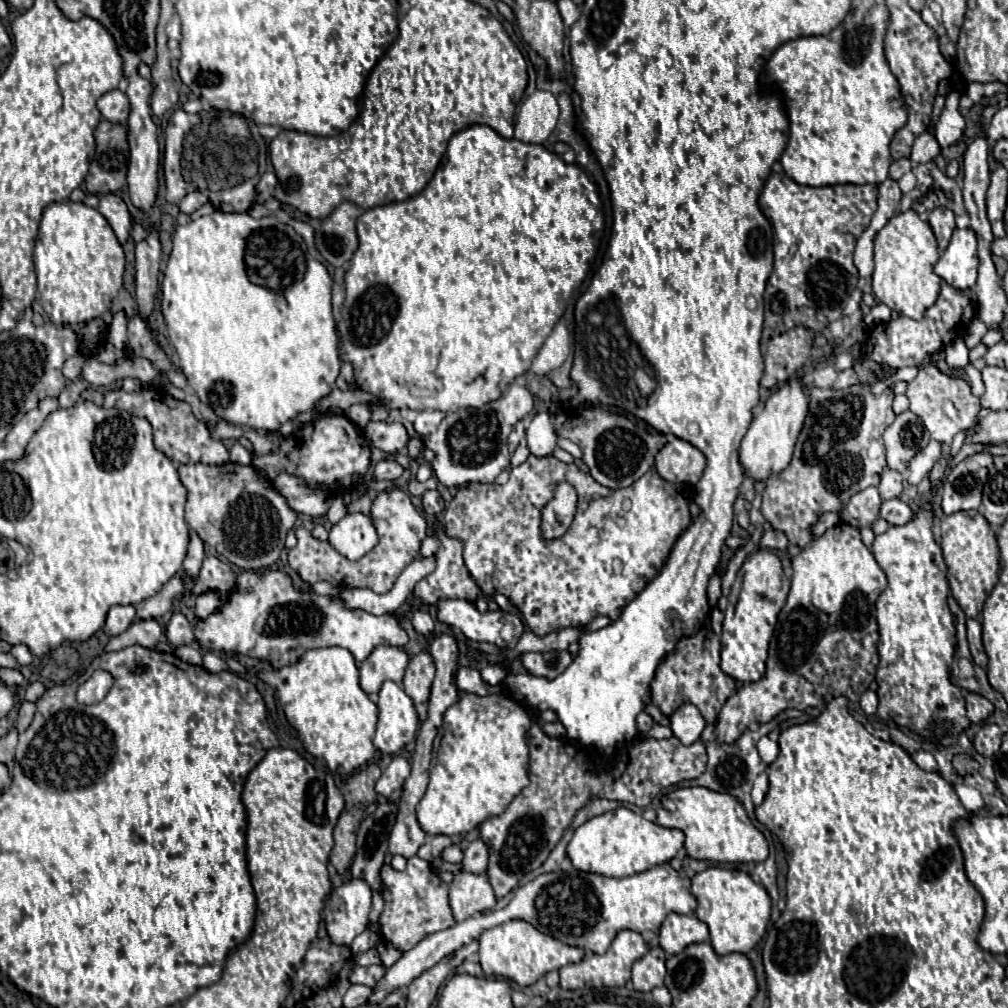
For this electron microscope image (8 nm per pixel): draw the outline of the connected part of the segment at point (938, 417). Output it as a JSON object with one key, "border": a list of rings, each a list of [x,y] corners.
{"border":[[[934,364],[926,366],[924,370],[920,370],[918,376],[912,382],[908,382],[906,396],[910,400],[910,410],[924,420],[926,430],[930,432],[930,438],[932,440],[938,440],[942,444],[942,458],[934,464],[934,468],[930,472],[932,486],[936,490],[940,486],[940,478],[942,478],[942,474],[944,474],[944,470],[948,466],[952,438],[958,432],[962,432],[962,430],[966,430],[966,428],[972,426],[972,422],[976,420],[976,414],[980,410],[980,400],[976,396],[972,396],[970,386],[968,386],[966,380],[954,378],[954,376],[946,376]]]}

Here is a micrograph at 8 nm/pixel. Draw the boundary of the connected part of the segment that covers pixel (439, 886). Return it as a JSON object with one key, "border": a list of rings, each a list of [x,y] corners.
{"border":[[[414,856],[408,860],[408,866],[404,872],[396,872],[392,870],[390,864],[386,864],[380,876],[384,884],[384,912],[380,916],[380,932],[382,932],[382,938],[392,942],[396,948],[406,952],[414,948],[418,940],[424,940],[426,936],[456,924],[452,916],[450,900],[448,900],[448,884],[444,884],[438,878],[430,862]]]}

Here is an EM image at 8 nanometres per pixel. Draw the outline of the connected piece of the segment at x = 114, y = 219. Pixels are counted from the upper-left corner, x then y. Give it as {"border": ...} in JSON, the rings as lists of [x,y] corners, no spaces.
{"border":[[[104,194],[104,196],[100,196],[98,212],[108,220],[118,242],[124,246],[128,240],[128,232],[130,232],[130,212],[128,212],[124,200],[116,194]]]}

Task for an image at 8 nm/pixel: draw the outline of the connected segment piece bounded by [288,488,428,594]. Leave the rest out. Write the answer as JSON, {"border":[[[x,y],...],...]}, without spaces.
{"border":[[[388,488],[388,490],[380,492],[372,502],[370,512],[372,512],[372,520],[378,530],[380,542],[364,558],[352,562],[352,560],[340,556],[328,542],[316,540],[310,534],[310,530],[306,530],[304,526],[298,526],[296,528],[298,544],[292,550],[288,550],[290,566],[308,584],[328,580],[328,582],[336,582],[336,584],[352,586],[352,588],[370,588],[376,594],[390,592],[390,588],[394,586],[394,582],[402,574],[402,570],[418,556],[420,540],[428,534],[428,524],[426,524],[424,516],[414,508],[408,494],[402,492],[400,488]]]}

